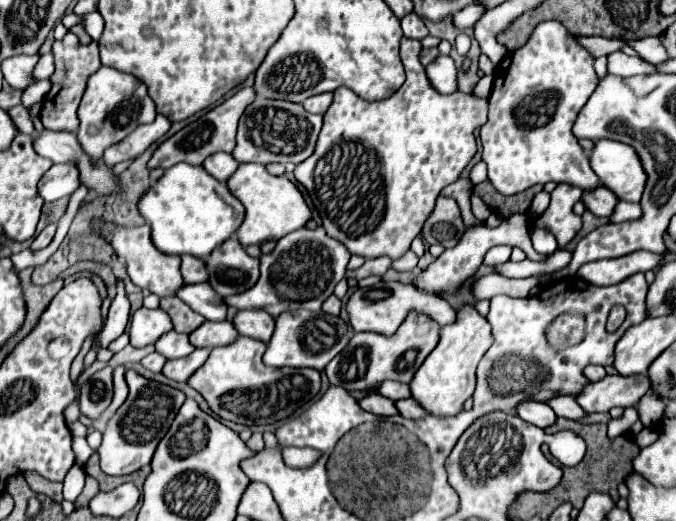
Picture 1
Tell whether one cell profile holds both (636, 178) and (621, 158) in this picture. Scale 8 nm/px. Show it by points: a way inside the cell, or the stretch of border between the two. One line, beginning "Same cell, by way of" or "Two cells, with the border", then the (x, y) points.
Same cell, by way of (634, 164)

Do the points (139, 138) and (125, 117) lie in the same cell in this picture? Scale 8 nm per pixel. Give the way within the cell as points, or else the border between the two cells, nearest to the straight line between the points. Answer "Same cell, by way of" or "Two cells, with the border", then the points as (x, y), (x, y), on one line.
Two cells, with the border (103, 158), (104, 151), (109, 146), (121, 142), (125, 136), (128, 136), (142, 123), (151, 123), (158, 113)

